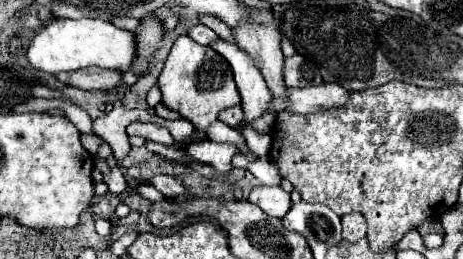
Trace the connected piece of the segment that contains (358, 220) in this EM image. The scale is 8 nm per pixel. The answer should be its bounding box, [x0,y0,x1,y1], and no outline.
[341,212,367,242]

